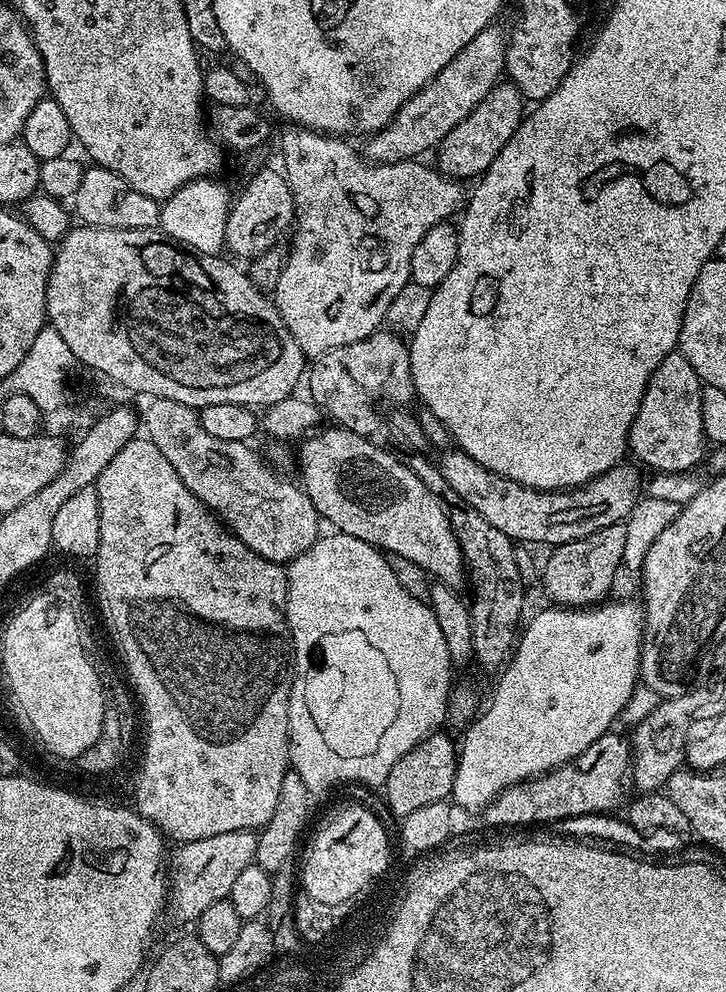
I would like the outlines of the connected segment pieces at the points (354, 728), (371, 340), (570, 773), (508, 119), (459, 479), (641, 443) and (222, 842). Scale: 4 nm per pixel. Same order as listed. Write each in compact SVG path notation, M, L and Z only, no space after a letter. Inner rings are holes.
M333 531L331 535L321 535L308 550L286 568L288 601L284 613L288 619L294 653L292 693L288 695L288 759L291 771L299 774L302 782L306 782L306 786L313 794L320 794L335 784L348 784L351 780L379 789L390 774L390 770L394 770L394 762L410 754L414 746L421 744L445 723L448 714L448 694L454 687L454 679L452 680L454 665L448 653L446 638L442 638L442 630L438 630L438 622L431 607L425 601L411 597L399 585L398 578L388 565L385 553L375 544L367 544L350 534L337 531Z
M377 330L371 332L366 338L354 342L350 346L338 346L334 350L326 350L326 354L315 357L311 361L306 372L307 395L320 407L325 417L332 416L339 408L344 408L344 417L338 420L339 427L350 430L354 434L364 436L370 443L378 445L379 448L388 448L390 437L388 426L383 415L376 413L376 407L385 400L388 406L408 406L416 396L414 378L410 370L410 354L408 344L400 336L392 332Z
M616 730L602 734L580 756L569 764L546 772L531 780L521 780L500 792L482 809L484 824L492 828L519 829L521 826L541 826L575 816L612 814L626 800L624 791L630 788L632 775L632 750L629 741Z
M511 82L497 84L490 90L490 94L486 94L486 98L482 98L482 102L478 102L478 106L474 106L474 110L470 110L470 114L462 118L462 122L458 122L458 126L454 126L454 130L450 130L450 134L446 134L446 138L440 141L435 153L435 163L439 171L461 182L479 177L480 173L490 166L490 162L494 162L502 146L510 142L514 130L518 130L518 126L524 123L525 115L526 101L523 94Z
M449 446L439 453L440 480L462 502L466 502L490 526L502 530L513 542L525 540L528 544L559 544L580 540L592 535L603 527L614 526L627 520L630 510L642 495L639 467L631 468L628 462L621 462L596 476L590 482L577 488L566 488L558 492L543 492L527 488L497 472L491 472L482 462L474 462L470 454L462 449Z
M679 350L669 354L666 359L654 370L646 390L642 394L642 402L634 422L630 426L628 447L631 455L636 455L641 460L639 463L645 469L652 468L653 473L691 473L695 464L705 459L706 437L702 426L702 381L700 375L686 362L686 358Z
M230 830L230 834L214 834L214 838L183 841L173 856L171 853L170 871L166 876L173 918L196 922L204 910L219 900L229 899L234 881L256 859L257 837L255 831Z

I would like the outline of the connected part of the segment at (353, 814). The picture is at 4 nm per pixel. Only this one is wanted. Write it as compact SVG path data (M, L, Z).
M344 804L341 808L332 808L324 816L324 821L316 828L312 841L308 844L308 853L304 856L304 878L302 888L312 888L312 896L320 896L326 903L343 906L347 900L364 892L388 868L388 832L384 824L364 804Z

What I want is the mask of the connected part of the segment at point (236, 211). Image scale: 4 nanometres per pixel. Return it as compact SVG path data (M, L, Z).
M262 169L257 176L249 178L248 185L240 192L240 197L231 201L224 231L224 248L232 251L233 257L241 256L245 262L255 260L263 252L273 251L277 247L276 239L293 227L295 210L296 203L292 201L292 191L283 171Z

